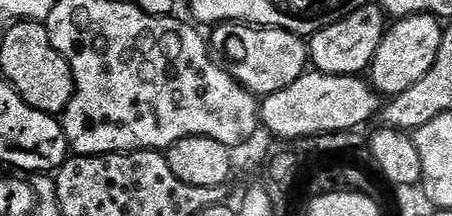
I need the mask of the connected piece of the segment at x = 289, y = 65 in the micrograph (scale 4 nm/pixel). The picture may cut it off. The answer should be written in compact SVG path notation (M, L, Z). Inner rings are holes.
M219 24L212 29L212 32L211 51L214 57L220 58L225 71L230 72L244 88L258 98L270 96L291 86L291 82L304 76L310 67L309 45L294 32L288 32L282 28L259 28L251 24Z

